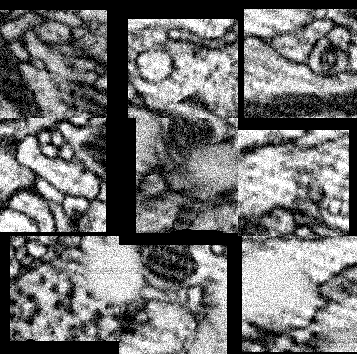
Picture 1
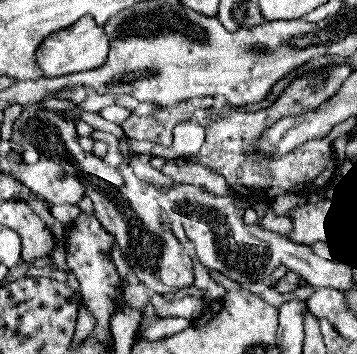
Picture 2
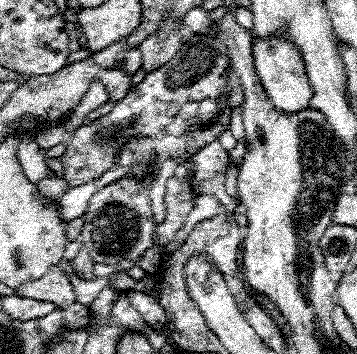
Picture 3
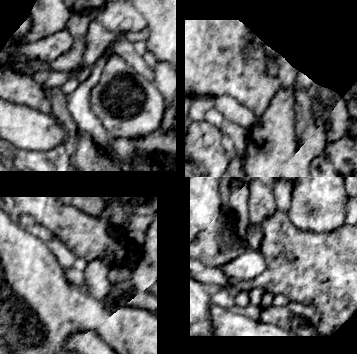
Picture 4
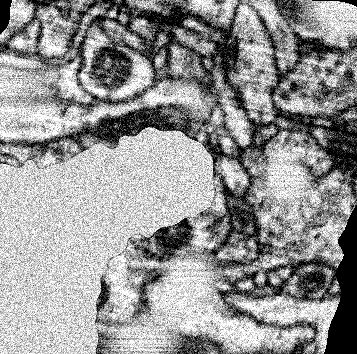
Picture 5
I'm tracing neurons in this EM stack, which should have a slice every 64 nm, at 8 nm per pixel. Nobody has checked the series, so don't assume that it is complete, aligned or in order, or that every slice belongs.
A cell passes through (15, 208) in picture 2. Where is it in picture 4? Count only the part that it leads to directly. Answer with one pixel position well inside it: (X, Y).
(316, 187)

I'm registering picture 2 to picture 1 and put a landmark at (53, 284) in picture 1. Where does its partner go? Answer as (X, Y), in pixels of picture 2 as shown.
(19, 303)

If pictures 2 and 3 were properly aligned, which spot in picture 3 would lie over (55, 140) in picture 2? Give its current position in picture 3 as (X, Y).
(191, 74)

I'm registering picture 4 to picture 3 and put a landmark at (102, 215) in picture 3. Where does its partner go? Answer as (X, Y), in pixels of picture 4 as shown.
(141, 98)

